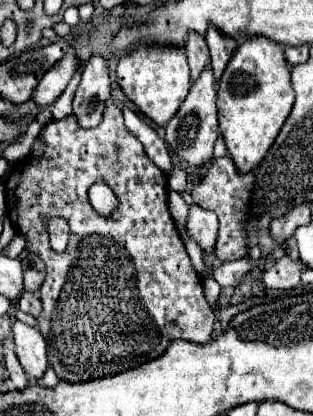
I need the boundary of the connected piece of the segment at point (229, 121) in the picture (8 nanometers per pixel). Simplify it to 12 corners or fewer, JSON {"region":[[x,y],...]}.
{"region":[[278,42],[226,66],[218,122],[236,170],[262,164],[294,102]]}

